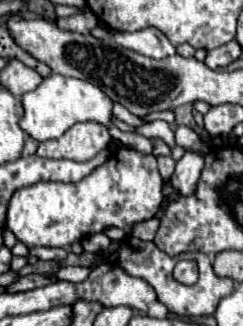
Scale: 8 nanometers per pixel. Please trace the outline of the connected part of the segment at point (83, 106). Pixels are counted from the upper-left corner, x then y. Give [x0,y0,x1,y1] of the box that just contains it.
[20,74,152,156]

